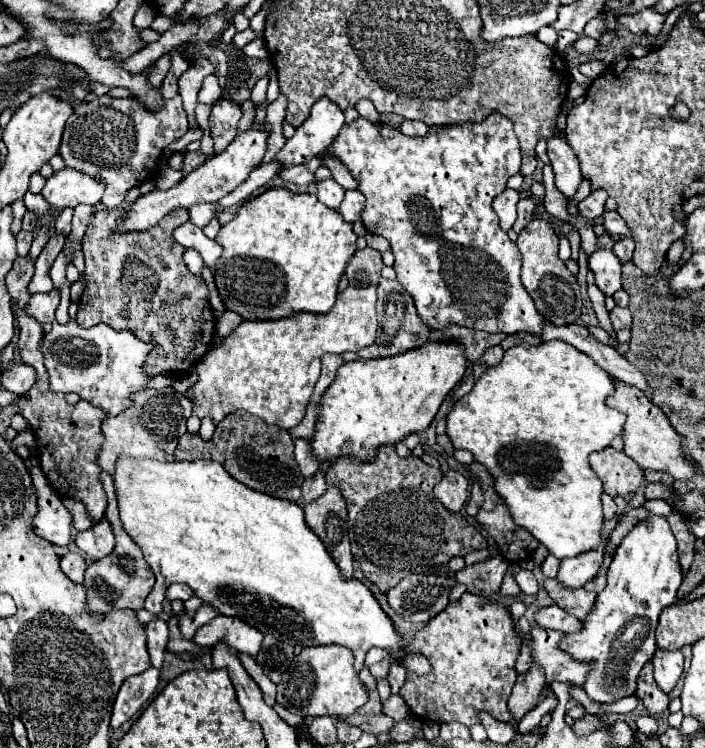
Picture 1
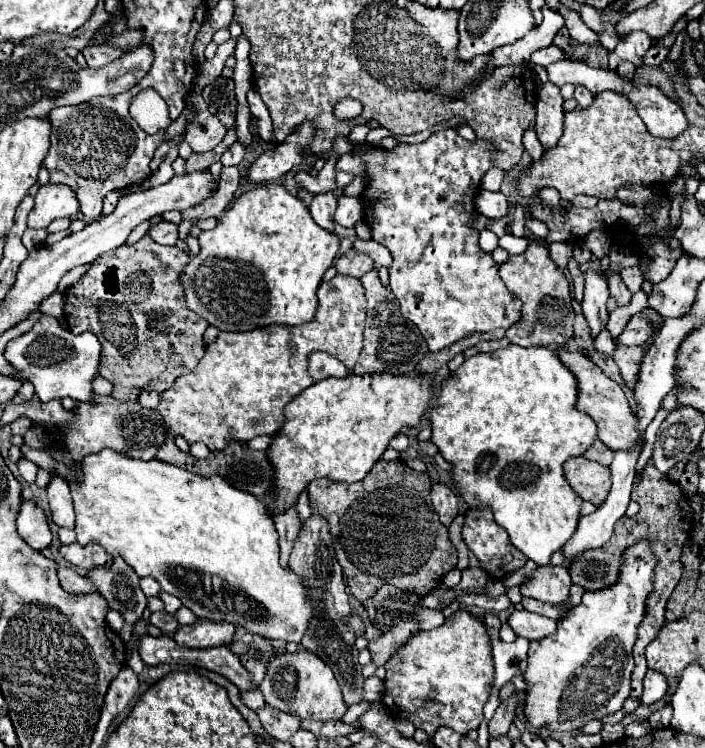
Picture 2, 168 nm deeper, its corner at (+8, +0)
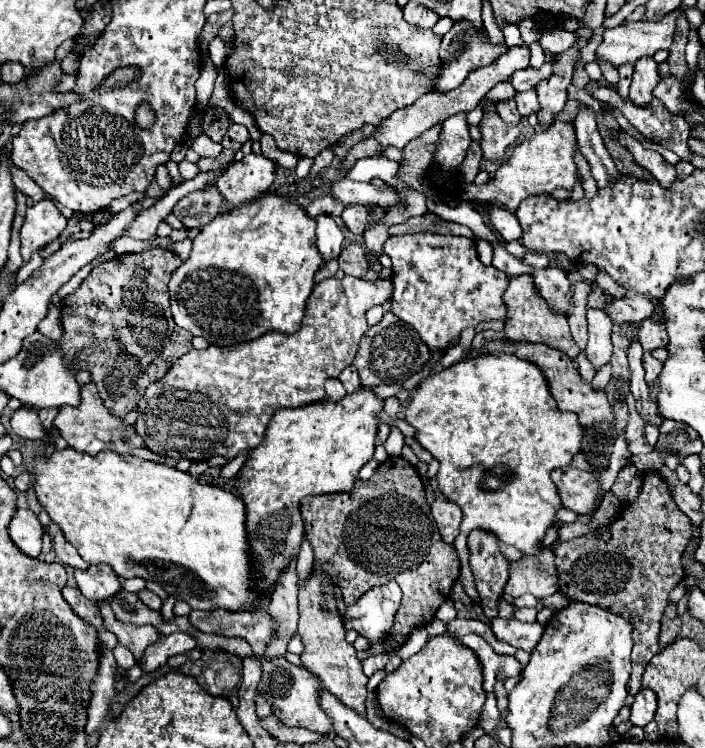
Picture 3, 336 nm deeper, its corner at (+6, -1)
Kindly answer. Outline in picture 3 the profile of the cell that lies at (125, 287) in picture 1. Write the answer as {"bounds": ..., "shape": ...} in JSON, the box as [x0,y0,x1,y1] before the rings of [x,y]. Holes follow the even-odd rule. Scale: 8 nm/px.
{"bounds":[56,248,192,418],"shape":[[[166,248],[122,254],[96,266],[80,288],[62,300],[60,322],[64,334],[56,342],[56,348],[60,348],[66,360],[78,360],[78,370],[88,370],[92,374],[92,382],[96,384],[104,406],[118,418],[124,418],[130,410],[134,410],[146,386],[160,380],[180,356],[192,350],[192,334],[178,328],[170,314],[168,280],[178,264],[182,264],[182,260]]]}

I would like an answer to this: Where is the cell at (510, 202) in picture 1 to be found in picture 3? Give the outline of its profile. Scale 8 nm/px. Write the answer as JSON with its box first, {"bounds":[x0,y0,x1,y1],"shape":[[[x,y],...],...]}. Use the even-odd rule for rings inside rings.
{"bounds":[490,206,522,242],"shape":[[[498,206],[490,208],[490,224],[504,242],[512,242],[522,236],[522,228],[520,228],[516,216],[512,212],[508,212],[506,208],[498,208]]]}

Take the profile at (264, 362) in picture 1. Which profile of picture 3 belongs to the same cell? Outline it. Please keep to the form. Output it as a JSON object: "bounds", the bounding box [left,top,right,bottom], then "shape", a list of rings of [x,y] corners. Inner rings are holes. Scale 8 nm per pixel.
{"bounds":[134,276,390,462],"shape":[[[344,276],[342,280],[326,278],[320,284],[316,284],[310,298],[306,300],[306,312],[298,332],[266,332],[252,342],[238,344],[232,348],[208,346],[206,350],[190,350],[186,356],[178,358],[176,364],[172,364],[170,372],[166,372],[162,380],[150,384],[142,400],[138,400],[138,420],[134,424],[138,436],[144,438],[144,446],[148,450],[174,462],[182,458],[198,462],[208,460],[212,456],[236,458],[240,452],[256,448],[258,444],[262,444],[264,430],[278,408],[300,408],[326,400],[324,382],[330,376],[338,378],[340,372],[352,364],[358,350],[358,342],[368,330],[366,312],[372,306],[384,304],[384,300],[390,298],[390,278],[374,282],[366,282],[354,276]]]}

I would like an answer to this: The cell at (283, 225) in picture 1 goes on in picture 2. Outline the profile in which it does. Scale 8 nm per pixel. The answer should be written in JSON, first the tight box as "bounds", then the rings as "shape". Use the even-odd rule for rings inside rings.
{"bounds":[182,183,340,331],"shape":[[[262,183],[240,195],[218,219],[218,225],[210,231],[202,231],[198,241],[200,253],[192,257],[182,275],[186,303],[196,315],[204,317],[220,331],[250,331],[274,323],[310,323],[316,315],[316,291],[322,283],[322,275],[332,267],[340,249],[340,237],[316,225],[308,207],[278,183]]]}

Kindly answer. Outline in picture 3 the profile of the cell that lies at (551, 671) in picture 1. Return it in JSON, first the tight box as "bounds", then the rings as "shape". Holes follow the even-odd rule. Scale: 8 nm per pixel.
{"bounds":[460,634,520,692],"shape":[[[466,634],[460,638],[460,644],[470,648],[480,662],[482,668],[482,688],[486,692],[492,692],[496,680],[504,680],[508,676],[518,676],[520,674],[520,664],[512,656],[500,656],[496,654],[490,644],[478,636],[478,634]]]}

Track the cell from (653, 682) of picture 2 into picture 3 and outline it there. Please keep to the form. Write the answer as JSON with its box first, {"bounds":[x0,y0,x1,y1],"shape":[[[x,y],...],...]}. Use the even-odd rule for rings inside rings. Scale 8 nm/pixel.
{"bounds":[630,688,656,728],"shape":[[[644,688],[644,690],[640,690],[640,692],[634,696],[632,714],[630,714],[630,724],[644,728],[648,722],[654,720],[654,712],[656,712],[656,696],[654,696],[654,692],[650,692],[648,688]]]}

